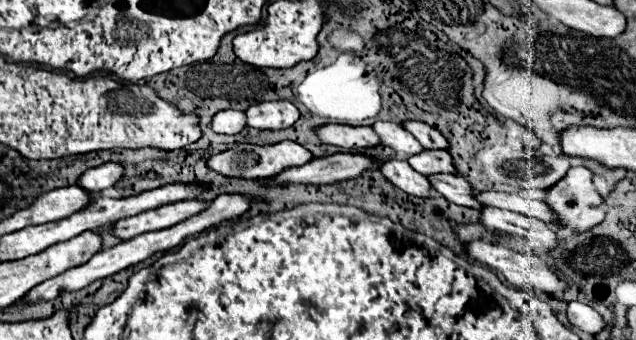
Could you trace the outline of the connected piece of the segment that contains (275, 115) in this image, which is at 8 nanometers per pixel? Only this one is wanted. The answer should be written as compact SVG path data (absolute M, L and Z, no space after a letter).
M288 100L278 102L260 102L246 110L248 126L256 130L284 130L294 126L300 118L298 108Z

